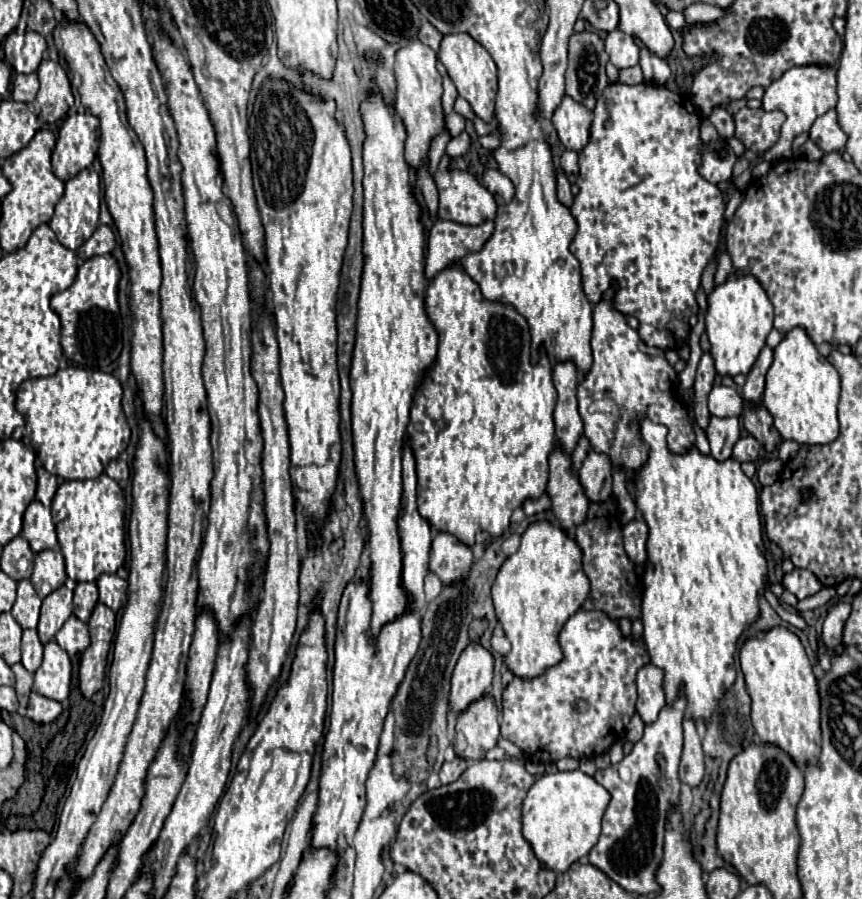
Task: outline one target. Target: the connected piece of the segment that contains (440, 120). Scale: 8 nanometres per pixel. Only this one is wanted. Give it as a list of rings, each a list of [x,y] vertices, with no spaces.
[[[417,38],[407,46],[399,48],[395,54],[395,78],[397,78],[397,96],[395,96],[395,112],[403,120],[407,128],[405,142],[405,158],[411,168],[419,168],[423,158],[429,152],[431,138],[443,130],[445,118],[441,108],[441,74],[437,72],[437,54]]]

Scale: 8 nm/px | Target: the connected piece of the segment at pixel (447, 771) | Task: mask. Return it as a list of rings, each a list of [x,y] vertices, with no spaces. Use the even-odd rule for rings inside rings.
[[[457,756],[453,762],[445,762],[445,764],[441,766],[441,770],[439,770],[441,782],[443,782],[443,784],[449,784],[449,782],[457,780],[467,766],[469,766],[469,762],[467,762],[467,760],[459,760],[459,756]]]

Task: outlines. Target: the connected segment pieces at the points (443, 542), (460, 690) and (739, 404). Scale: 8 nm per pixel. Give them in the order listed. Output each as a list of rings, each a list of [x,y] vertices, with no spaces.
[[[437,532],[431,546],[429,568],[439,574],[443,584],[455,584],[469,574],[473,554],[467,544],[451,536],[449,532]]]
[[[479,642],[469,644],[461,652],[453,670],[451,698],[449,698],[457,714],[463,712],[473,700],[481,698],[491,688],[493,666],[495,666],[493,654]]]
[[[715,386],[709,394],[709,412],[713,416],[725,418],[725,416],[741,416],[743,412],[743,400],[739,392],[731,386]]]

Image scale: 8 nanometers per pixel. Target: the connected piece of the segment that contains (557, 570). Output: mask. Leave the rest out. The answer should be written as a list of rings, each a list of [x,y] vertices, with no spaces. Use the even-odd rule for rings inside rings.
[[[539,520],[521,536],[519,550],[503,562],[491,588],[493,604],[505,636],[511,642],[511,654],[505,658],[515,676],[535,678],[561,662],[563,652],[557,642],[561,626],[575,614],[589,594],[589,580],[581,566],[581,548],[561,526]]]

